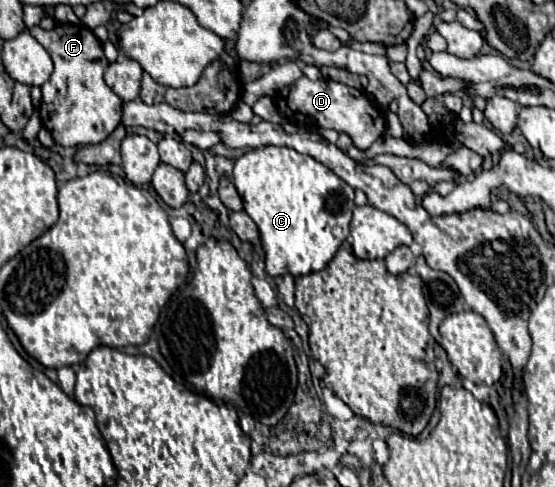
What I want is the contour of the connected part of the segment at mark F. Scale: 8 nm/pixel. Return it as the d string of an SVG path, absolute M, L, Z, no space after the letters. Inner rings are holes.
M56 25L52 31L32 27L28 31L54 61L54 73L42 85L40 115L44 127L62 147L78 147L104 141L122 121L122 101L104 83L104 69L108 61L104 57L102 43L88 27L78 25Z

